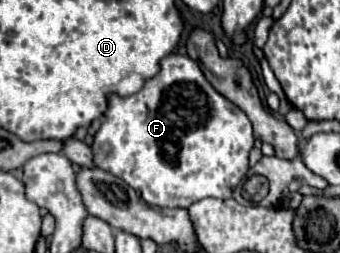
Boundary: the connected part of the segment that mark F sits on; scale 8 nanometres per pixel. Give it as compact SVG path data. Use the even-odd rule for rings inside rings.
M172 53L160 61L160 71L146 79L138 93L130 97L108 95L104 121L94 135L92 159L96 167L120 177L132 189L140 191L148 205L188 209L192 203L206 197L228 199L238 181L248 173L248 153L252 147L254 135L246 113L226 101L226 97L202 77L196 61Z

